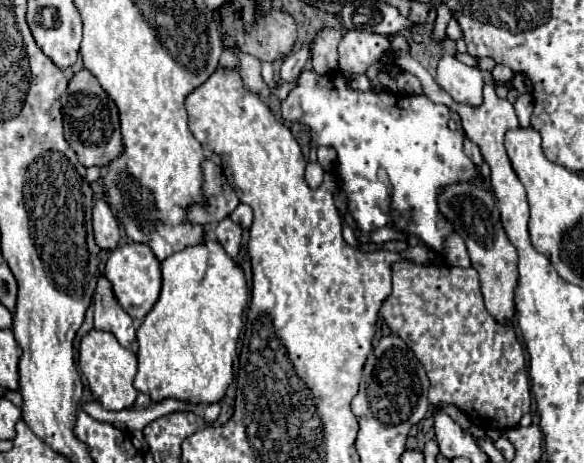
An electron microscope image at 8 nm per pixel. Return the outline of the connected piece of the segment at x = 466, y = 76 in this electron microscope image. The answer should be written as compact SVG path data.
M443 55L437 65L435 81L439 89L453 97L455 103L481 105L483 103L483 77L477 67L457 61L453 55Z

